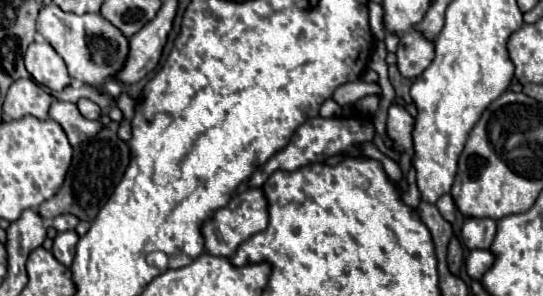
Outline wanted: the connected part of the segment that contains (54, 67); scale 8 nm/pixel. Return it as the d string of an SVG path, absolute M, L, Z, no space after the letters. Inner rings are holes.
M45 41L29 45L29 49L25 53L25 67L39 85L43 85L51 91L61 91L71 81L65 61Z

